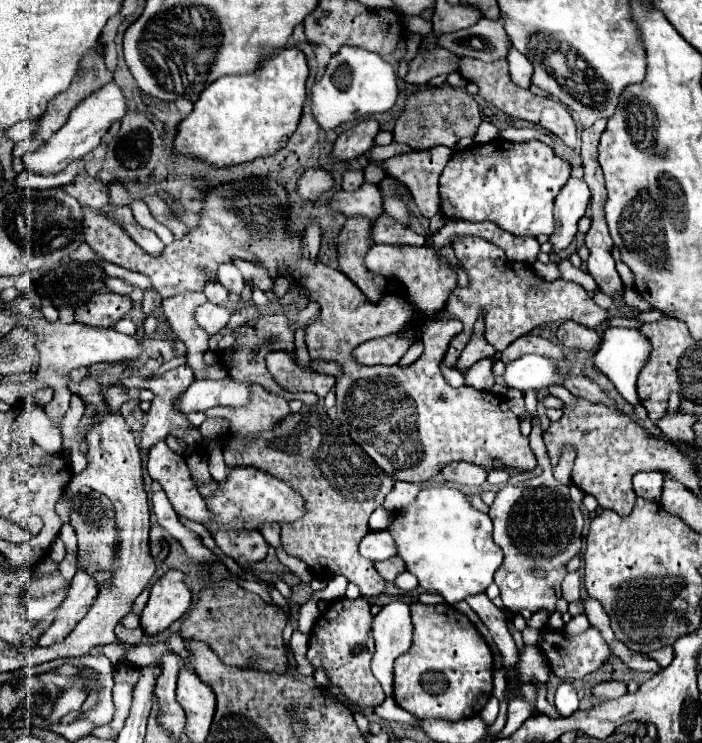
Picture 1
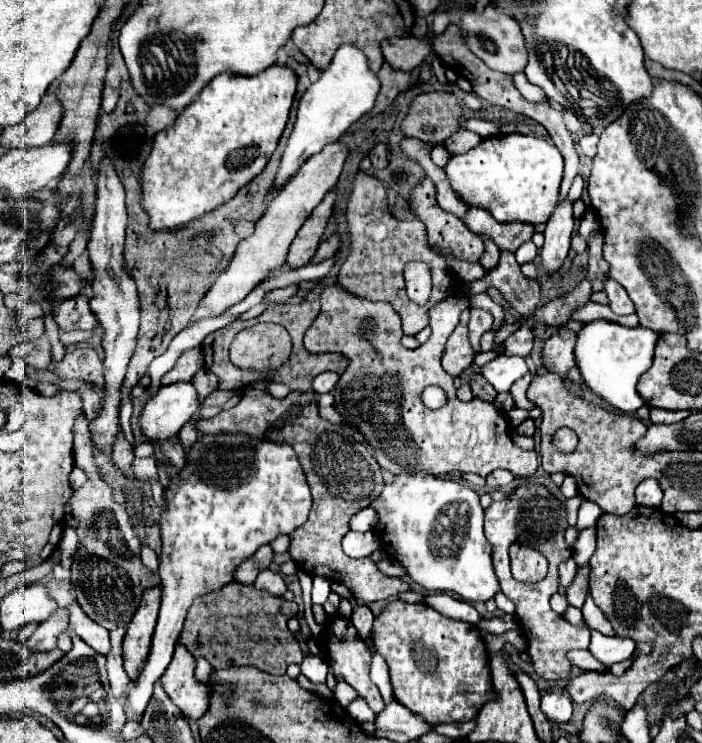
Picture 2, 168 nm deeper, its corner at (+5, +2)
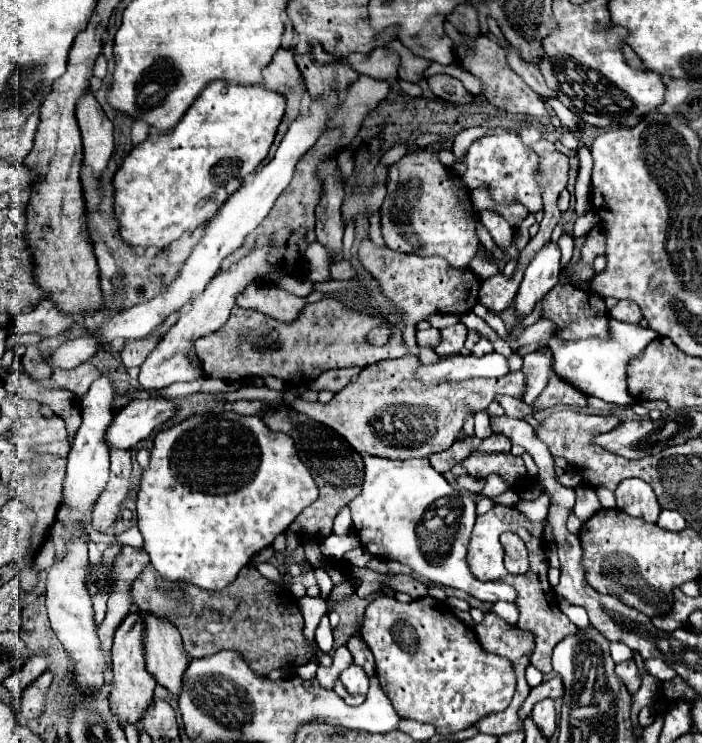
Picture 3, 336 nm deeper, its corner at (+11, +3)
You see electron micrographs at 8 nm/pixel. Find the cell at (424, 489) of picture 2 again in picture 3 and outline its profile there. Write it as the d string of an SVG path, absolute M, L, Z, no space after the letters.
M364 457L364 467L362 493L348 507L352 509L354 529L370 555L400 561L408 565L414 575L464 591L480 601L494 603L516 599L516 591L510 585L480 581L470 571L466 555L476 521L476 501L470 495L454 489L432 469L428 459L392 461Z

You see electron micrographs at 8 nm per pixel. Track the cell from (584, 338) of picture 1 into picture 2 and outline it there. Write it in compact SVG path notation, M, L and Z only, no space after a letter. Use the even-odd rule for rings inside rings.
M560 330L558 334L550 336L544 342L542 348L542 364L548 372L556 372L566 380L570 368L574 368L574 344L576 344L576 332ZM550 362L550 366L546 366Z

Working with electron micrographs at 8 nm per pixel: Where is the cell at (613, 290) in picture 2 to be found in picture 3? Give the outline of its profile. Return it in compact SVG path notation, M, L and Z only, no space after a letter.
M618 301L616 307L610 311L610 317L624 321L624 323L638 323L642 319L640 307L632 301Z

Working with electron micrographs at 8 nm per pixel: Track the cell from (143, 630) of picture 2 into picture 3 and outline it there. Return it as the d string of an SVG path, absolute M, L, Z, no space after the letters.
M132 613L120 623L114 645L112 645L112 691L110 691L110 707L118 715L120 723L130 721L136 723L142 717L142 711L152 703L156 681L146 671L146 659L144 659L144 619L140 617L136 623L132 623Z

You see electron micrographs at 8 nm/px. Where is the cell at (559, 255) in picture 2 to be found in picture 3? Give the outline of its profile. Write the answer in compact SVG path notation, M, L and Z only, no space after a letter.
M548 241L530 261L520 289L516 293L516 311L518 317L524 317L532 311L534 303L542 299L556 283L560 275L560 247L554 241Z

